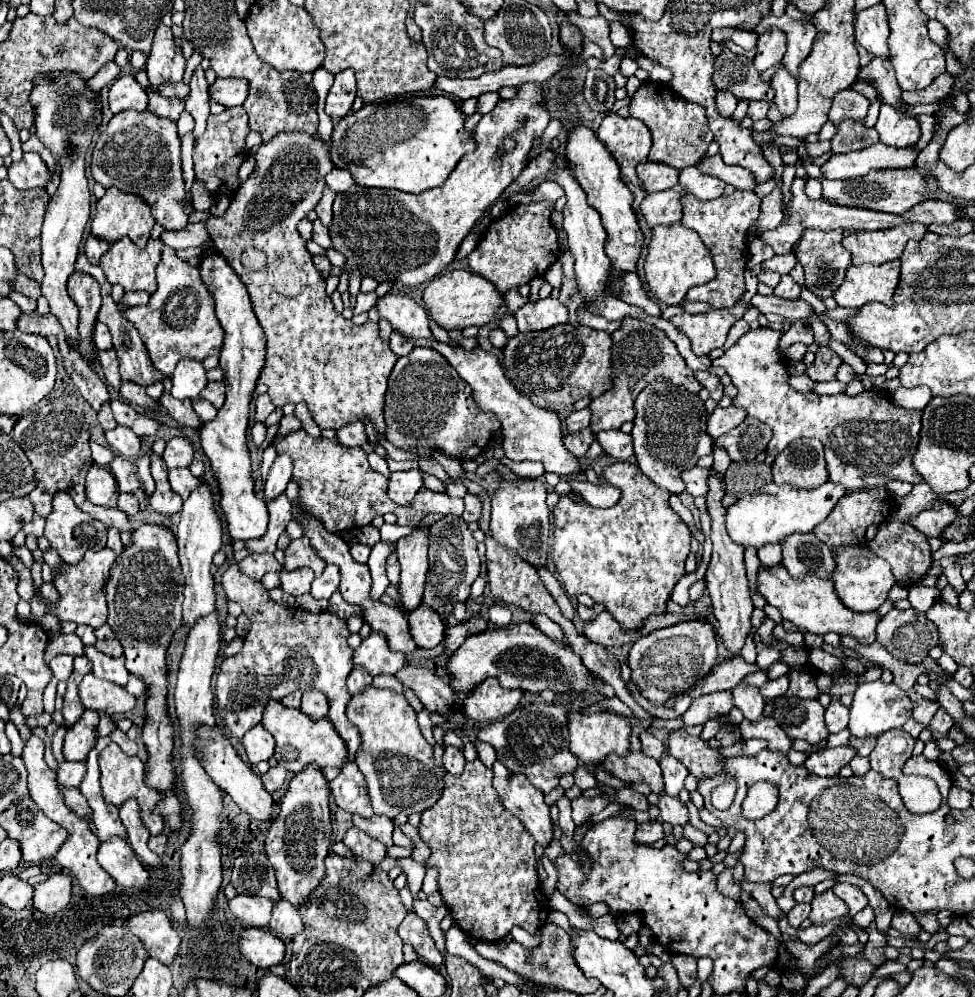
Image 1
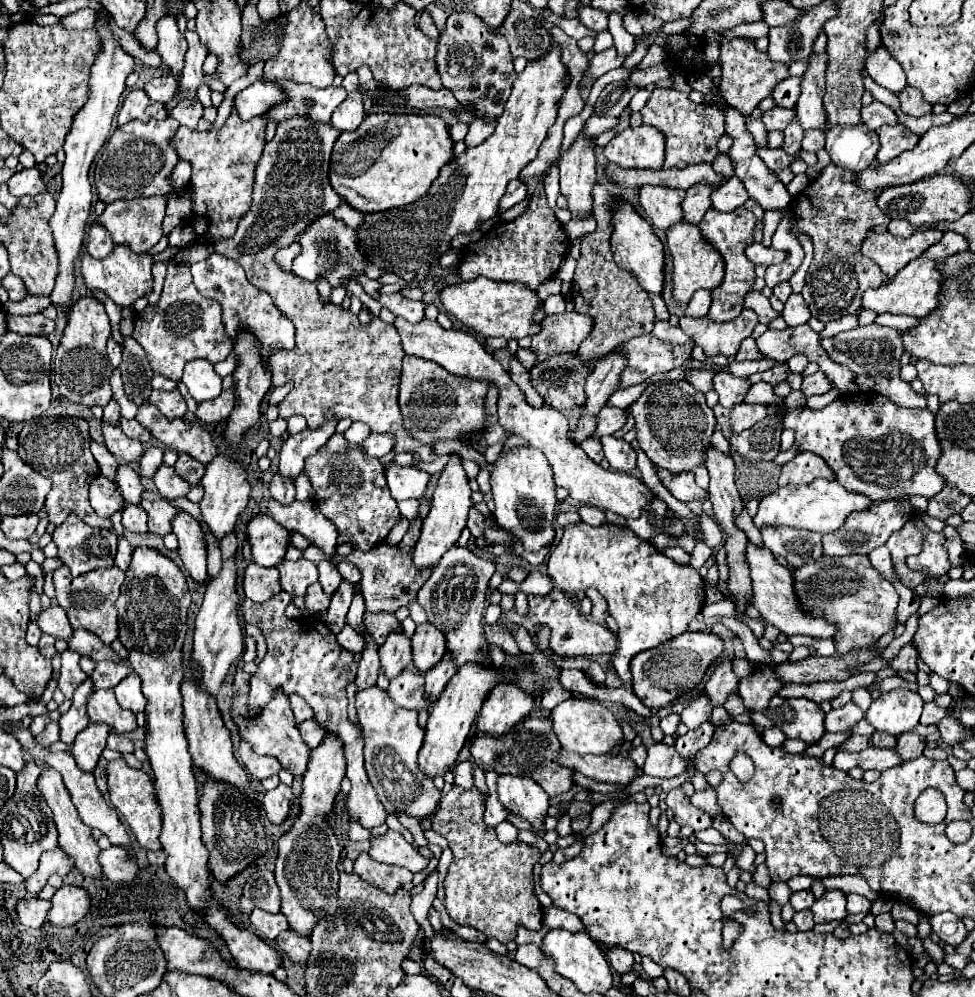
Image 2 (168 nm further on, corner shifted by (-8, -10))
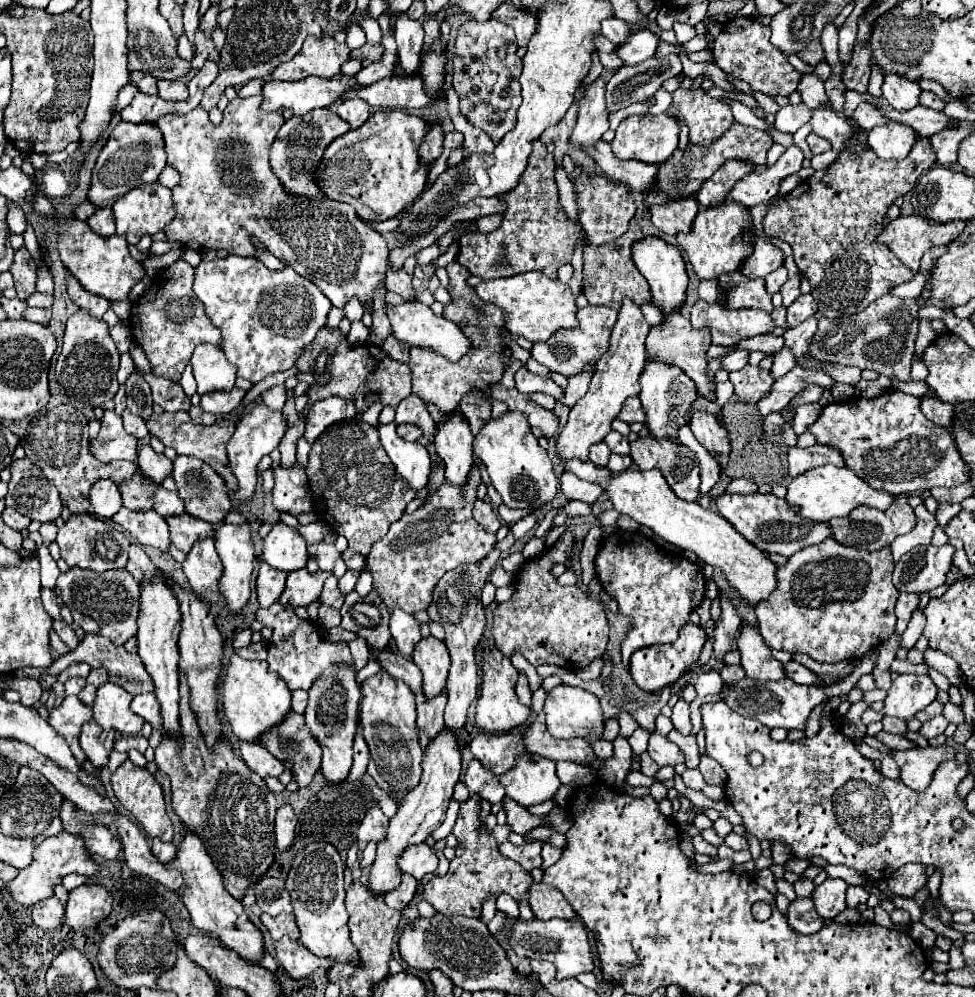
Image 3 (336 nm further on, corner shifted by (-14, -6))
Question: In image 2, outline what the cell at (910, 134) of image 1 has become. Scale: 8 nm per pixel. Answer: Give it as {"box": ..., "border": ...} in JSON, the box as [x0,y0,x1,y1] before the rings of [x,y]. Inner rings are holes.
{"box":[876,124,920,164],"border":[[[900,124],[900,126],[882,126],[876,134],[880,136],[880,150],[876,154],[876,160],[880,164],[886,164],[886,162],[894,160],[904,150],[912,150],[916,146],[916,142],[920,140],[920,136],[916,136],[904,124]]]}

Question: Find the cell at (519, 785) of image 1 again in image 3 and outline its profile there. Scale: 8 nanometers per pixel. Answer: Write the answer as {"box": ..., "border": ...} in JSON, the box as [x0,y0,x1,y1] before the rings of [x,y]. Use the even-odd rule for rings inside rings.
{"box":[500,756,560,806],"border":[[[536,756],[534,760],[530,758],[518,758],[516,768],[508,770],[506,774],[500,776],[502,786],[506,788],[506,796],[512,798],[514,802],[518,802],[520,806],[534,806],[534,804],[542,804],[544,800],[552,798],[556,794],[556,790],[560,788],[560,780],[556,776],[556,762]]]}

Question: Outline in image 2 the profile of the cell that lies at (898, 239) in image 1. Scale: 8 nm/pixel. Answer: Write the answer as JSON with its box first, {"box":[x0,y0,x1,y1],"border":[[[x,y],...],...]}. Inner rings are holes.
{"box":[862,230,942,278],"border":[[[870,230],[862,244],[862,254],[872,258],[876,264],[880,264],[884,274],[892,278],[910,260],[922,256],[926,248],[930,248],[940,240],[942,240],[940,230],[916,230],[908,238],[892,236],[890,232],[876,234]]]}

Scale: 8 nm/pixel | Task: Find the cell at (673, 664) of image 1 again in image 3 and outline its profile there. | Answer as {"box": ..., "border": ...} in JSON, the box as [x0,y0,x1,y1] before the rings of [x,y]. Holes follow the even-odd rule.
{"box":[630,622,706,692],"border":[[[688,622],[684,626],[684,630],[680,632],[678,640],[674,644],[662,644],[662,646],[646,646],[642,650],[636,650],[630,658],[630,674],[632,680],[638,684],[638,688],[646,690],[646,692],[660,692],[662,688],[674,684],[678,678],[686,676],[690,672],[690,666],[694,666],[700,658],[702,646],[706,642],[706,632],[702,626],[696,626],[692,622]]]}

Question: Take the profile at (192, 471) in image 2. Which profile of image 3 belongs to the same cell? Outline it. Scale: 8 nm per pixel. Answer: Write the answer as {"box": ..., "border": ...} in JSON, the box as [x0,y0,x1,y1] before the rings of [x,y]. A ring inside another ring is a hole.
{"box":[172,456,232,522],"border":[[[178,456],[174,460],[172,476],[174,476],[176,486],[178,486],[178,496],[186,502],[186,512],[192,514],[194,518],[200,518],[200,520],[206,520],[206,522],[220,522],[230,512],[232,506],[230,506],[230,500],[226,496],[224,480],[206,462],[192,458],[192,456]]]}

